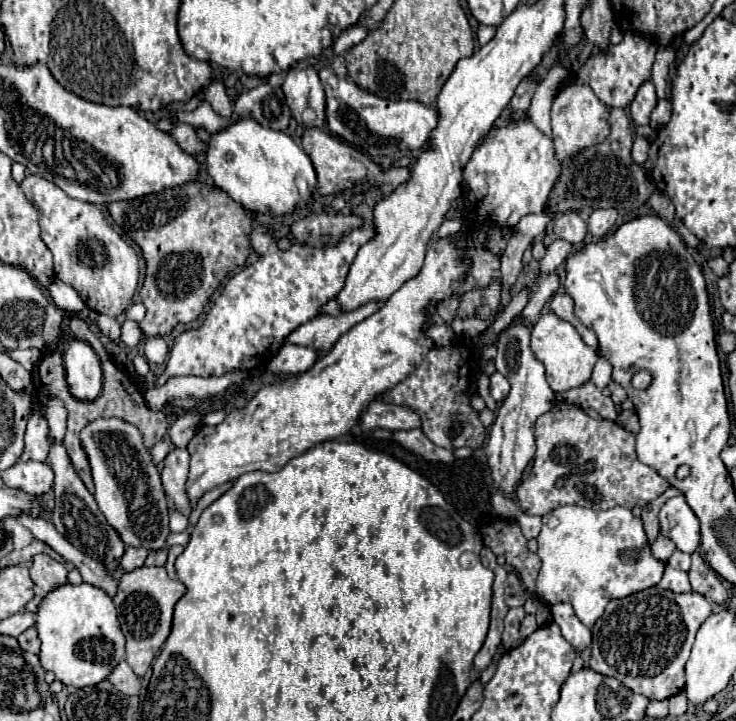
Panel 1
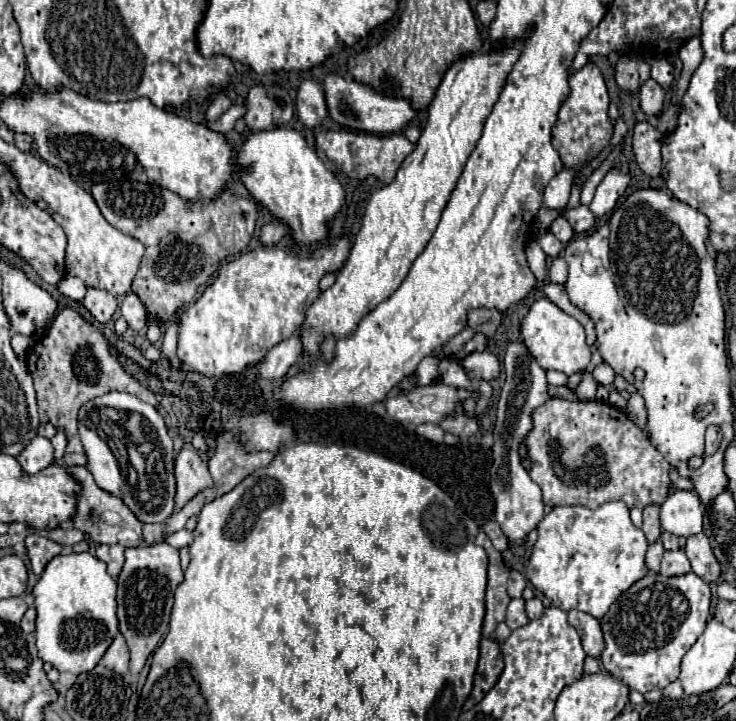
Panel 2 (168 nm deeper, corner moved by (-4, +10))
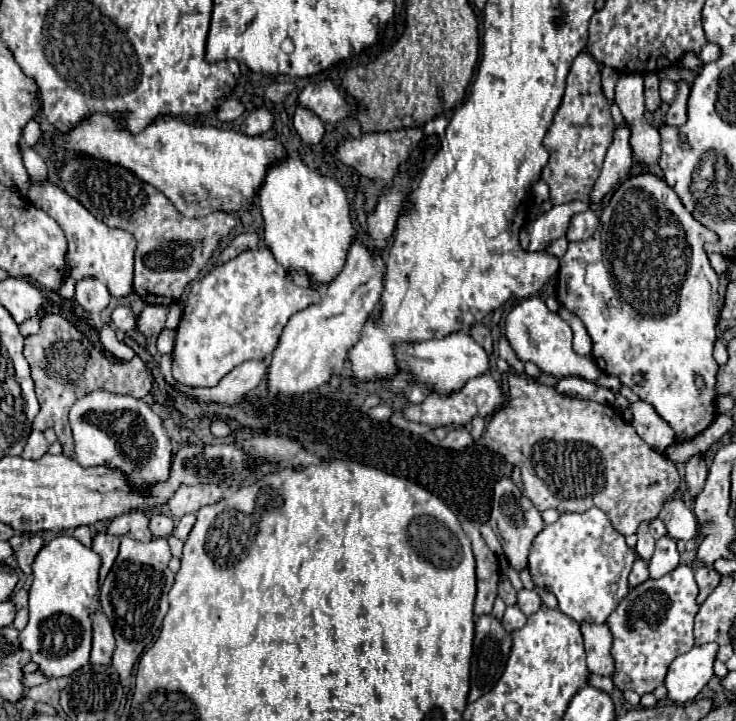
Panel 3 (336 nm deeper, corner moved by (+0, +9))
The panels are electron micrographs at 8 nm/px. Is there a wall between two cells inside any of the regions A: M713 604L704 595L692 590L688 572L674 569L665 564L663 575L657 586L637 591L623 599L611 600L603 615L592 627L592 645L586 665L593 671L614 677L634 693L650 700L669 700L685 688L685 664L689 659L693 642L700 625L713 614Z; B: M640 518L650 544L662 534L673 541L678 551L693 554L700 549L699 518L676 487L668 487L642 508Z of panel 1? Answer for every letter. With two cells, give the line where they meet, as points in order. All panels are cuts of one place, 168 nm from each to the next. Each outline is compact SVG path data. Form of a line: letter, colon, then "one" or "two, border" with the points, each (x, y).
A: two, border (657, 586), (675, 592), (689, 592), (691, 589)
B: two, border (680, 493), (672, 496), (659, 509), (660, 533)

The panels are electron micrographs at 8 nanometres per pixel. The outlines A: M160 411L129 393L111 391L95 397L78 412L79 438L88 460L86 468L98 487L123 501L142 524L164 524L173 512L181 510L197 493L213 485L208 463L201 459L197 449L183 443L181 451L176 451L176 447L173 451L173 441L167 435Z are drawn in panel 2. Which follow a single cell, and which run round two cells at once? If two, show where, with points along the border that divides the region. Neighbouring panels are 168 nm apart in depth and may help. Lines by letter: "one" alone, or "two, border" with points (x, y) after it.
A: two, border (176, 451), (173, 456), (173, 476), (175, 479), (173, 508), (175, 510)

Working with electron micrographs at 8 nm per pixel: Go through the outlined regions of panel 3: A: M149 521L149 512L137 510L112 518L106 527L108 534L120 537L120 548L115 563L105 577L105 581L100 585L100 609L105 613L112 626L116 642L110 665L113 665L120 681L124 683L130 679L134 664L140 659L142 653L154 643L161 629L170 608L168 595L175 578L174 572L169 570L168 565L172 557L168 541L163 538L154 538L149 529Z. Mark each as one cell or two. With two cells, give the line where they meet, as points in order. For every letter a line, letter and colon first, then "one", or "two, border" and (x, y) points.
A: two, border (120, 537), (128, 535), (139, 541), (149, 541), (154, 538)

